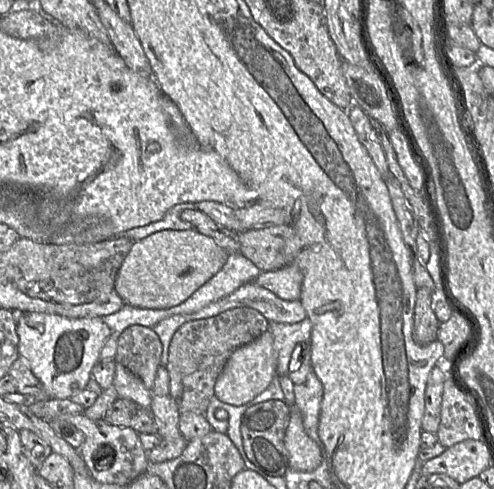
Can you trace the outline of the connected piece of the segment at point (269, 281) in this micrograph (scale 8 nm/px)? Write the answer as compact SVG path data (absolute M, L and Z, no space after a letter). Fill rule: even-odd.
M286 265L277 270L261 272L252 283L270 290L283 300L295 301L300 298L303 278L297 266Z

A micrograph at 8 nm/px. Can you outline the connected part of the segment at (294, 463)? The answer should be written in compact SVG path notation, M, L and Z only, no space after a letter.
M290 406L290 418L284 438L289 457L289 468L300 472L315 470L322 462L317 443L305 432L302 415L297 406Z

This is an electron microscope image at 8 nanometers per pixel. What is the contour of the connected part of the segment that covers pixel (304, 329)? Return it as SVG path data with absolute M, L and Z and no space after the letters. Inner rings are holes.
M307 317L296 324L270 323L277 353L277 376L288 375L289 361L298 343L310 340L312 324Z

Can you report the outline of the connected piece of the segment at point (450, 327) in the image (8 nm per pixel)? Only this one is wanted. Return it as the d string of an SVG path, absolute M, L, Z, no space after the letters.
M456 310L447 321L440 323L437 340L444 346L443 357L448 360L446 365L450 365L458 357L474 336L474 324L460 310Z

